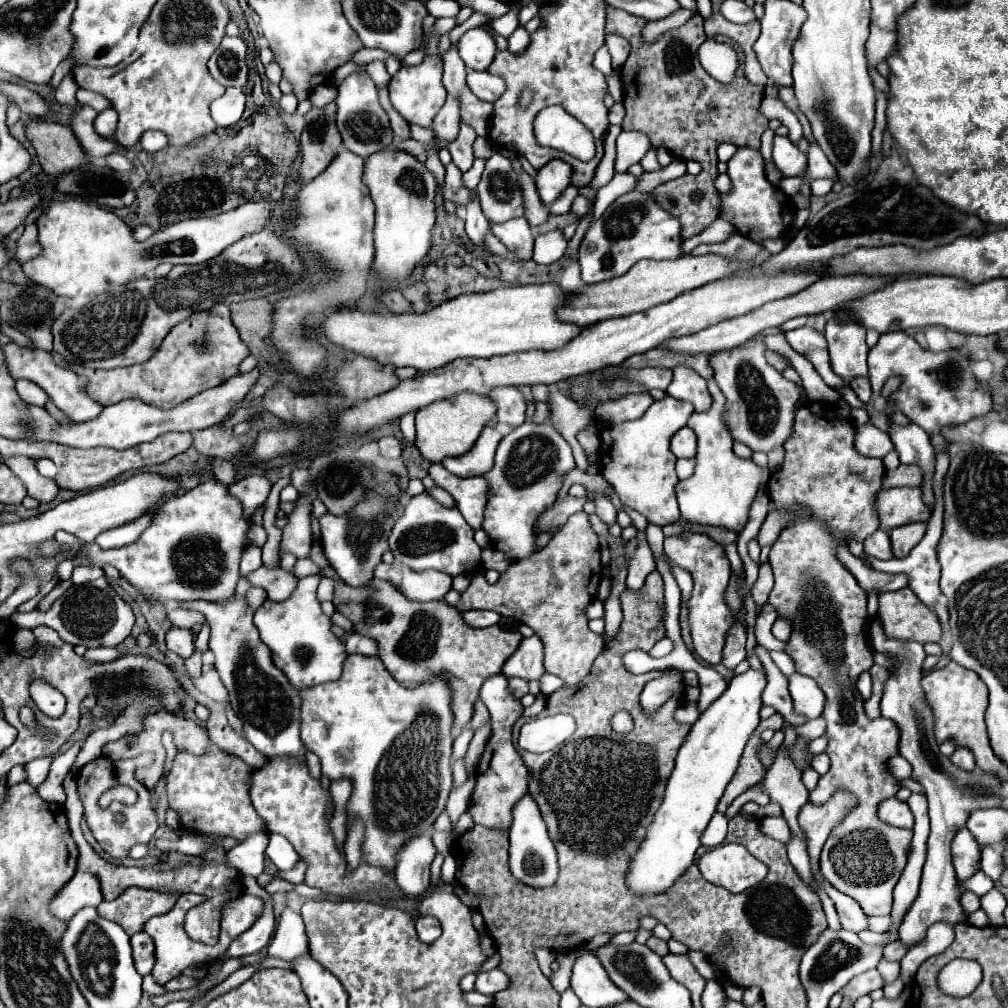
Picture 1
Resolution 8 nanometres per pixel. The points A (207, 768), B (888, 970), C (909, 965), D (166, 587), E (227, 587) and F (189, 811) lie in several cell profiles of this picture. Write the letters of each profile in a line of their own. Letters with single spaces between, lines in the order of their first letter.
A F
B
C
D E

